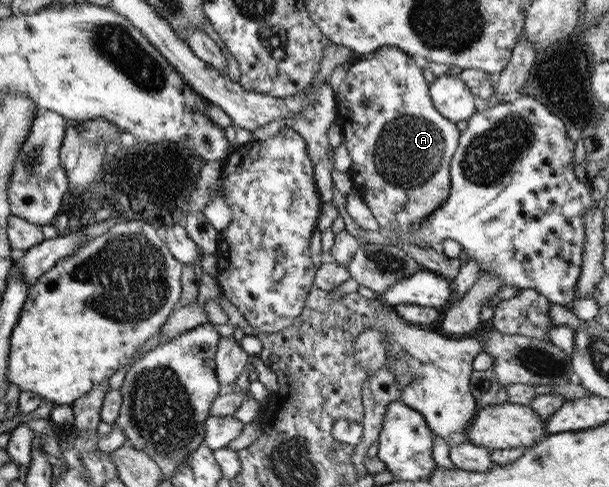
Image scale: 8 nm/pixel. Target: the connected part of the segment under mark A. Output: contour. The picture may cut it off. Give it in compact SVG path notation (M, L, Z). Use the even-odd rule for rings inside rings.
M382 46L379 50L364 56L361 60L355 62L347 72L345 78L339 84L336 100L336 118L335 122L340 125L343 132L343 144L347 150L347 154L351 160L348 167L347 176L350 177L352 188L355 189L359 196L365 201L378 226L390 231L390 234L396 238L401 238L400 234L404 233L410 224L419 224L428 214L431 214L441 203L448 197L450 178L449 178L449 161L455 152L460 136L456 124L443 118L431 104L428 83L423 77L421 68L417 68L413 58L409 57L405 52L391 48L392 46Z

